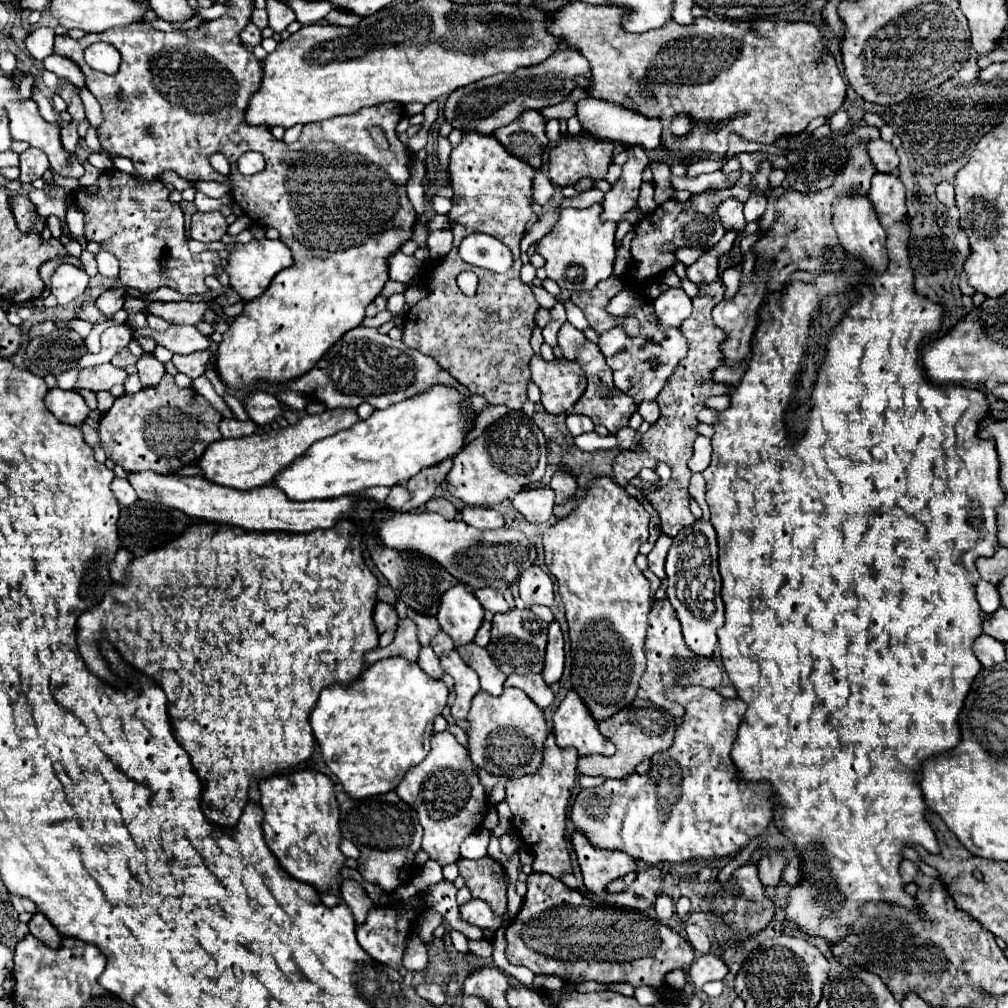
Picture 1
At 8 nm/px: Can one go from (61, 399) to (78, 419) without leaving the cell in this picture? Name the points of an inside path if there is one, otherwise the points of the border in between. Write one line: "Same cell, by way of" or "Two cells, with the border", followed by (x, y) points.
Same cell, by way of (64, 407)

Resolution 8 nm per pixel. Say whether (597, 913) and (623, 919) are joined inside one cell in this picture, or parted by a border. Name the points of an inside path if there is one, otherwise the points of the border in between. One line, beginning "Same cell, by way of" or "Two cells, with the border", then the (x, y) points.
Same cell, by way of (611, 916)

